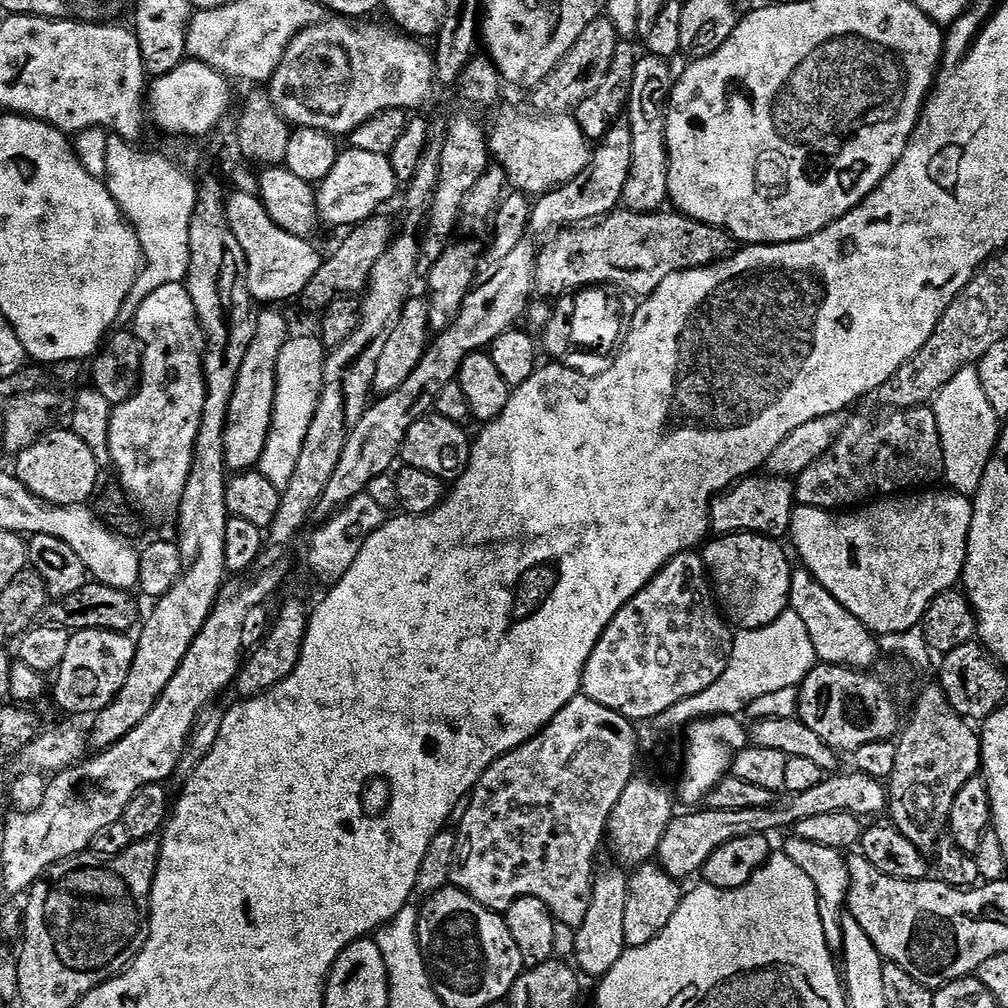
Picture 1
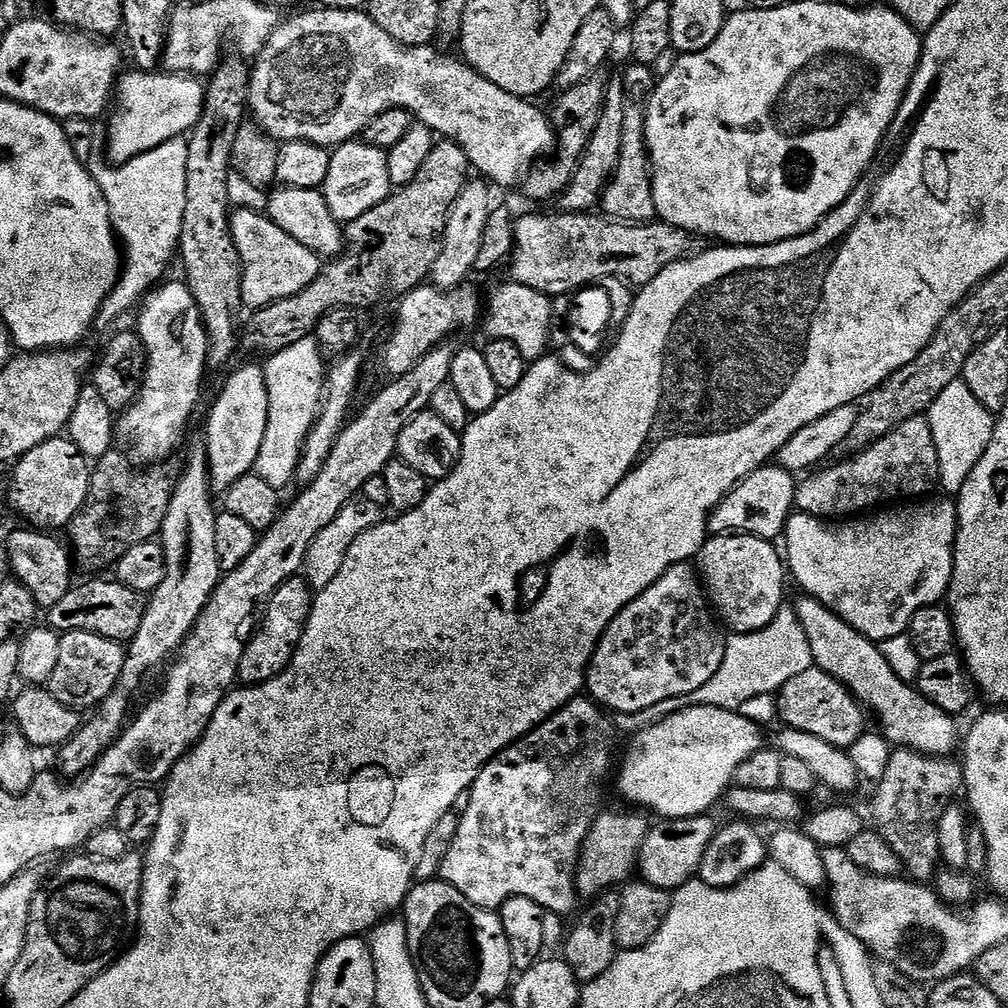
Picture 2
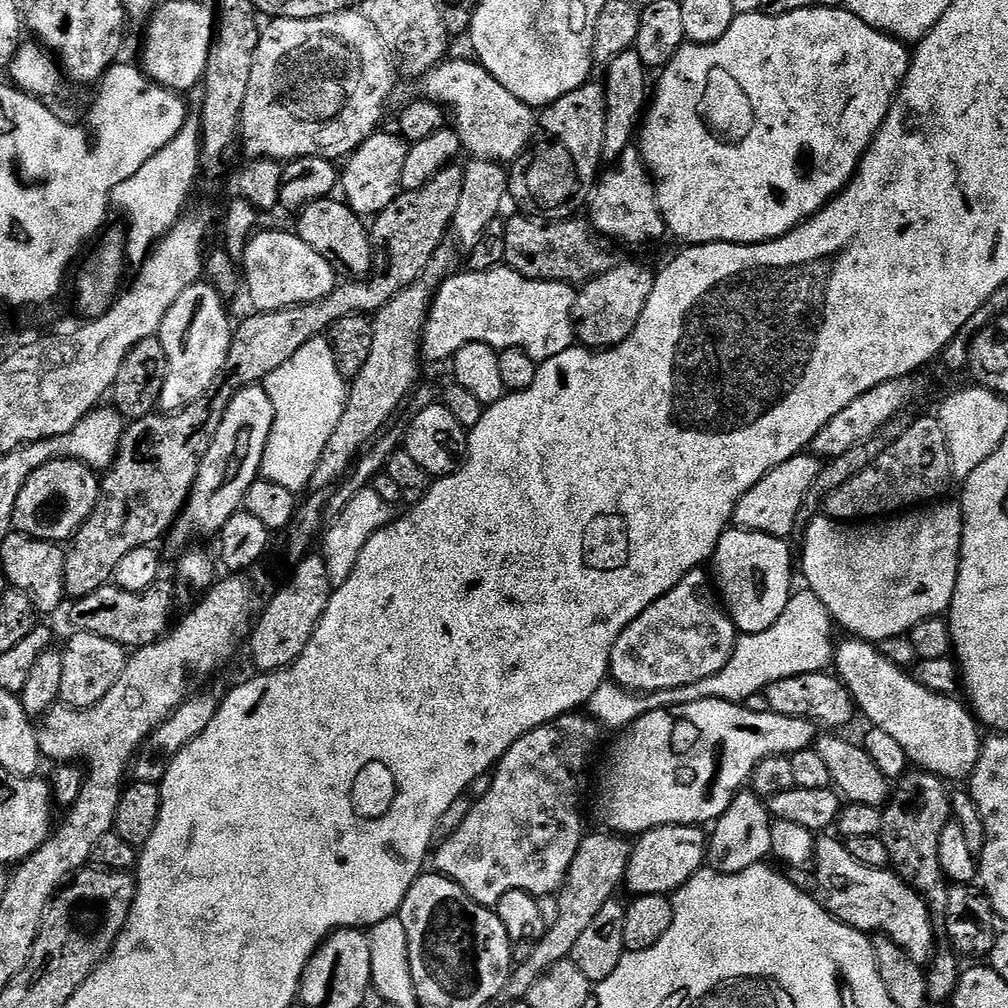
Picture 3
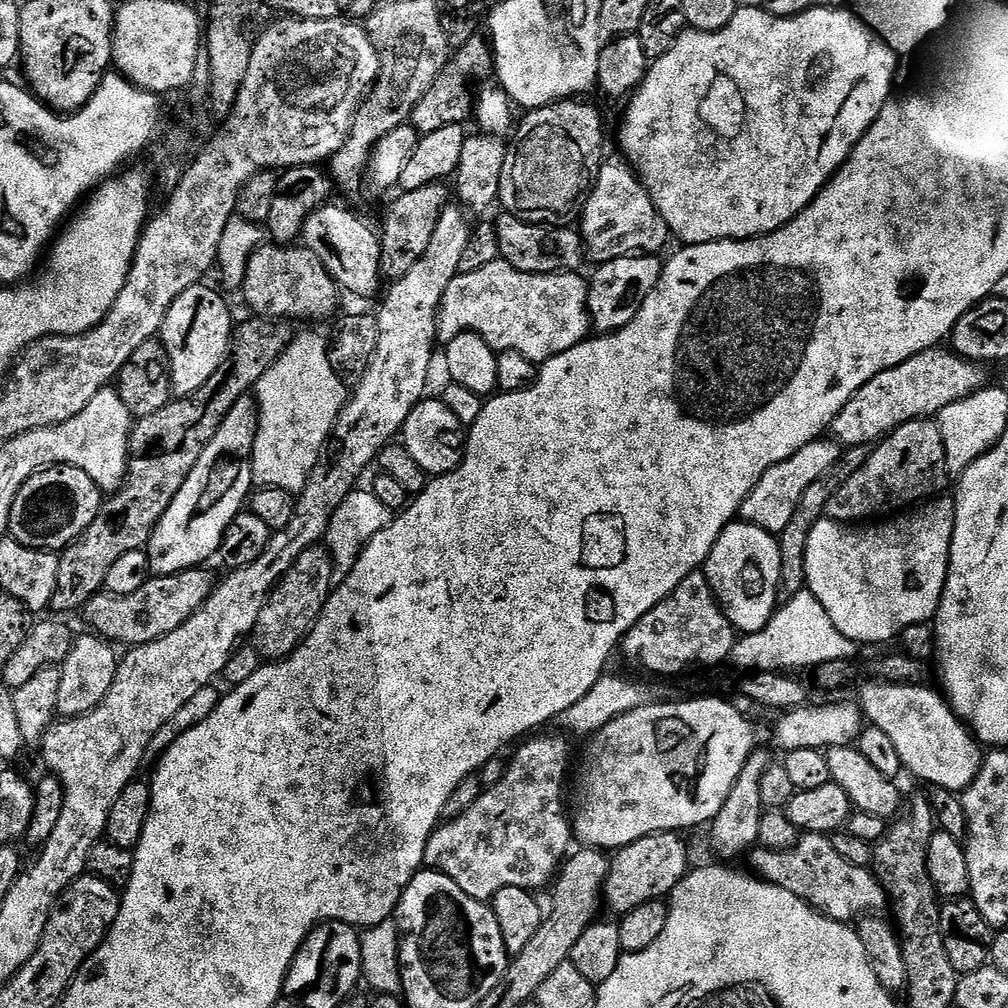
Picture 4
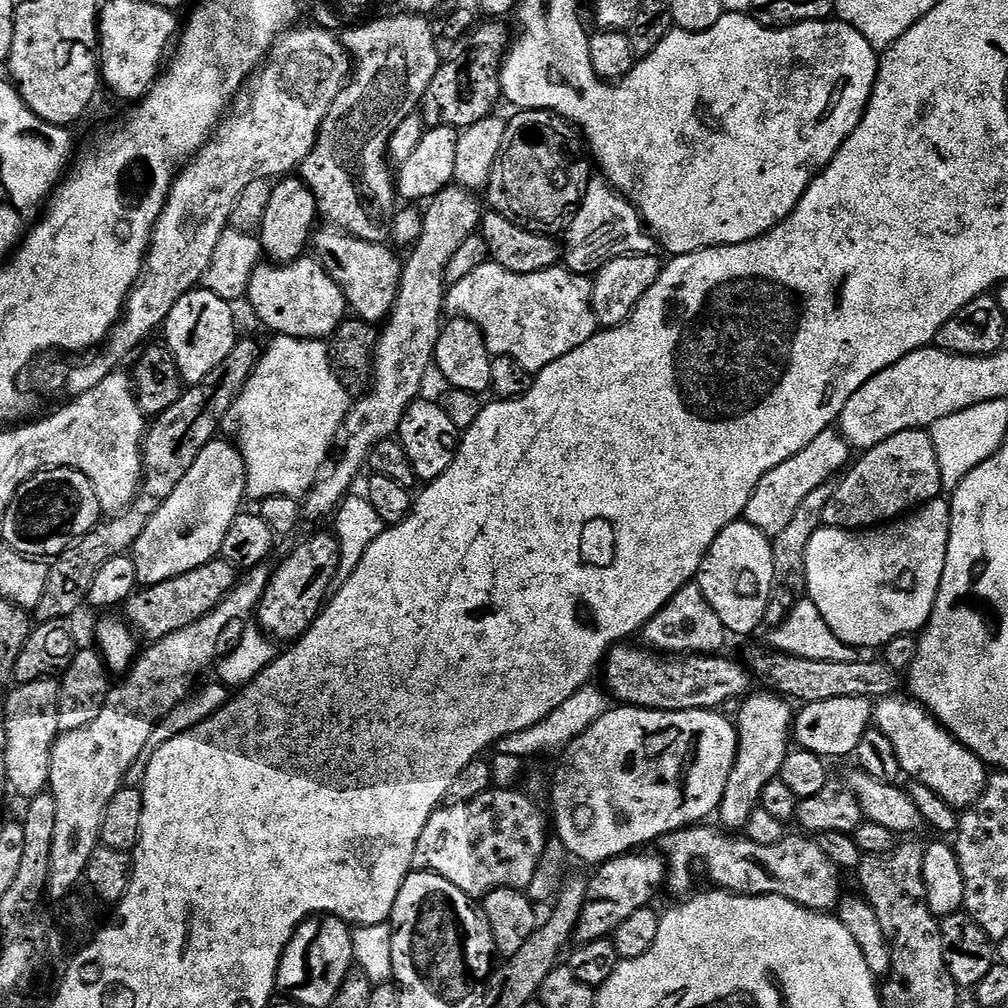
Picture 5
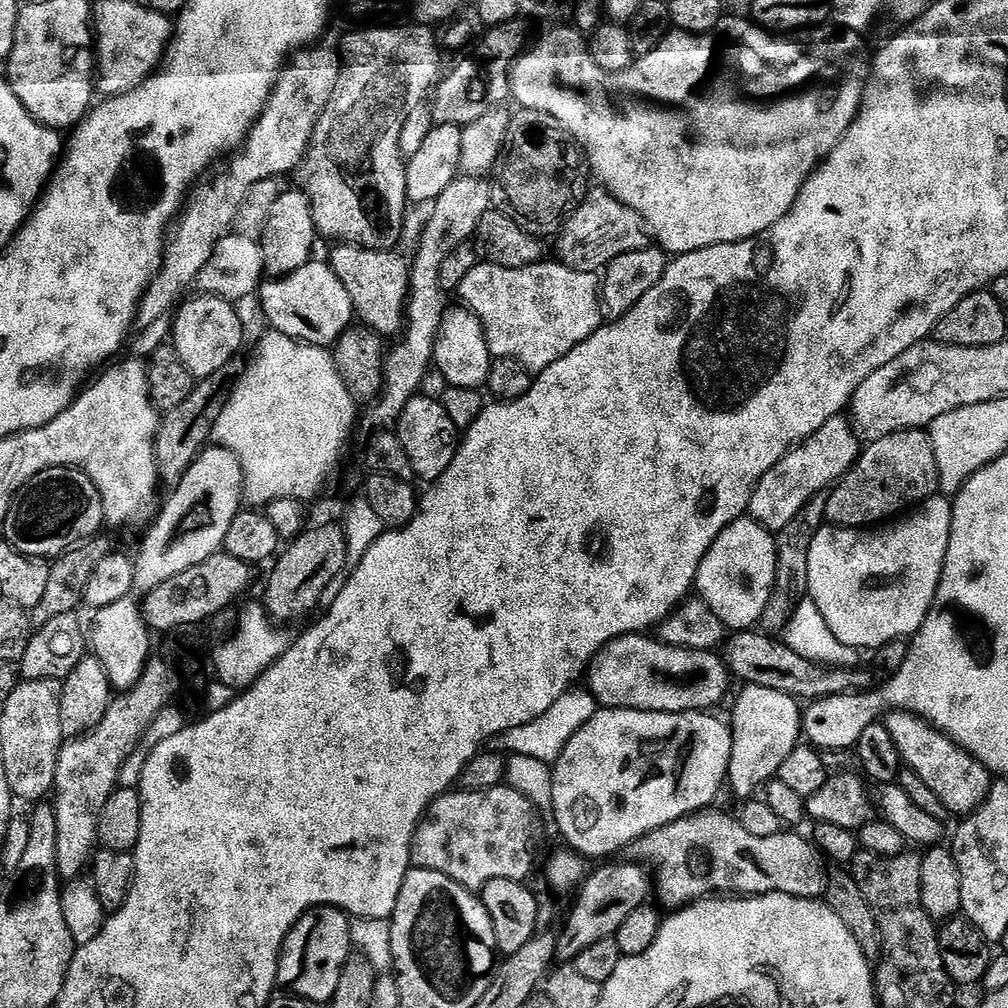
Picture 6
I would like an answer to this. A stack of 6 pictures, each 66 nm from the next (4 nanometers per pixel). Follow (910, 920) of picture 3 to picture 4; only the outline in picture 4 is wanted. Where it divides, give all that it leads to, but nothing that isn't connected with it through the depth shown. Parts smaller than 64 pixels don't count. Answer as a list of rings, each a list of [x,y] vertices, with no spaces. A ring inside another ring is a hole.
[[[804,832],[797,839],[794,847],[781,852],[757,846],[752,849],[750,859],[752,859],[753,868],[751,871],[759,879],[774,886],[782,886],[782,890],[790,890],[790,894],[802,898],[810,907],[824,916],[829,916],[831,920],[856,922],[869,914],[883,913],[880,911],[883,910],[884,904],[886,908],[889,903],[888,896],[884,893],[883,886],[876,881],[875,875],[869,869],[850,866],[850,862],[846,862],[846,858],[842,858],[842,854],[838,854],[838,850],[834,850],[831,839],[822,833]]]

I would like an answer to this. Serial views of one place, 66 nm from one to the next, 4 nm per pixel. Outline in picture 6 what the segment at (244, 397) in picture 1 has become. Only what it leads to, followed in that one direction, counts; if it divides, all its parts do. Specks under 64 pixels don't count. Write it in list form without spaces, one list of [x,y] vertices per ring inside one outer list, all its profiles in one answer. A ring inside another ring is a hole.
[[[210,446],[206,449],[203,449],[199,456],[197,456],[191,464],[188,466],[188,470],[185,472],[184,476],[181,478],[174,494],[169,498],[168,502],[161,507],[159,514],[155,517],[155,520],[151,523],[151,526],[147,529],[149,530],[148,534],[145,536],[140,550],[135,553],[133,564],[135,566],[134,572],[134,585],[131,586],[130,594],[126,595],[124,599],[132,600],[132,604],[136,604],[136,612],[143,609],[143,599],[148,597],[151,590],[154,590],[154,587],[160,586],[162,582],[166,581],[169,578],[174,578],[177,574],[182,574],[183,570],[188,570],[190,566],[196,566],[200,562],[204,562],[206,558],[212,557],[216,552],[219,552],[223,549],[223,545],[226,538],[226,533],[230,530],[230,525],[237,513],[241,511],[243,503],[243,484],[244,484],[244,475],[242,474],[241,464],[238,462],[237,458],[234,457],[234,454],[230,454],[229,451],[226,451],[224,448],[219,446]]]

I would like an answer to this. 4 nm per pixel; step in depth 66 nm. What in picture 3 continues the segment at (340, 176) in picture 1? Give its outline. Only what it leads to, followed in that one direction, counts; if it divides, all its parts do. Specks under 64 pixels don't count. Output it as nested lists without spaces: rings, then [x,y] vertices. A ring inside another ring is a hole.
[[[380,130],[372,133],[353,149],[340,174],[340,188],[344,190],[345,201],[360,216],[373,216],[389,205],[399,187],[402,165],[410,147],[402,136],[383,132]]]

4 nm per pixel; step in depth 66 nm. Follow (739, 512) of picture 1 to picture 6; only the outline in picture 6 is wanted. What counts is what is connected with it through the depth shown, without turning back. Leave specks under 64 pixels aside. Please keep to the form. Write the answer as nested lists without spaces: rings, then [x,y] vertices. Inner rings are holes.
[[[843,415],[830,418],[822,430],[801,440],[760,479],[748,504],[751,519],[773,534],[781,532],[814,497],[827,493],[844,479],[862,451],[857,429],[844,419]]]

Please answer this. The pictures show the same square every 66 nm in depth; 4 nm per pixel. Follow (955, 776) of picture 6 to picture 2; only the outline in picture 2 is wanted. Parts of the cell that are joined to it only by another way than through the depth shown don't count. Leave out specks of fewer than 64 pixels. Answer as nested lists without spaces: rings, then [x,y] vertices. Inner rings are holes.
[[[807,594],[801,597],[800,601],[795,601],[794,607],[808,634],[815,667],[842,681],[861,704],[871,709],[874,716],[876,711],[881,724],[879,727],[883,735],[887,736],[889,744],[912,748],[915,752],[925,752],[929,756],[951,757],[955,753],[952,751],[955,748],[957,750],[962,740],[962,728],[960,732],[956,725],[957,717],[927,700],[919,687],[903,681],[883,656],[877,641],[854,630],[854,626],[847,624],[821,600]]]

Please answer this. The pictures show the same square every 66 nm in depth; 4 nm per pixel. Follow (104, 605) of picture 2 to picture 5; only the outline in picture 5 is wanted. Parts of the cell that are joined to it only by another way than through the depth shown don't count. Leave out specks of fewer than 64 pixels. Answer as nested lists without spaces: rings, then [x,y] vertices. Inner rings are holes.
[[[215,558],[189,573],[178,574],[169,581],[137,591],[127,601],[127,619],[141,637],[149,636],[147,639],[155,642],[178,630],[186,630],[186,626],[196,624],[206,614],[210,614],[232,593],[237,583],[238,569],[235,565],[229,560]]]

